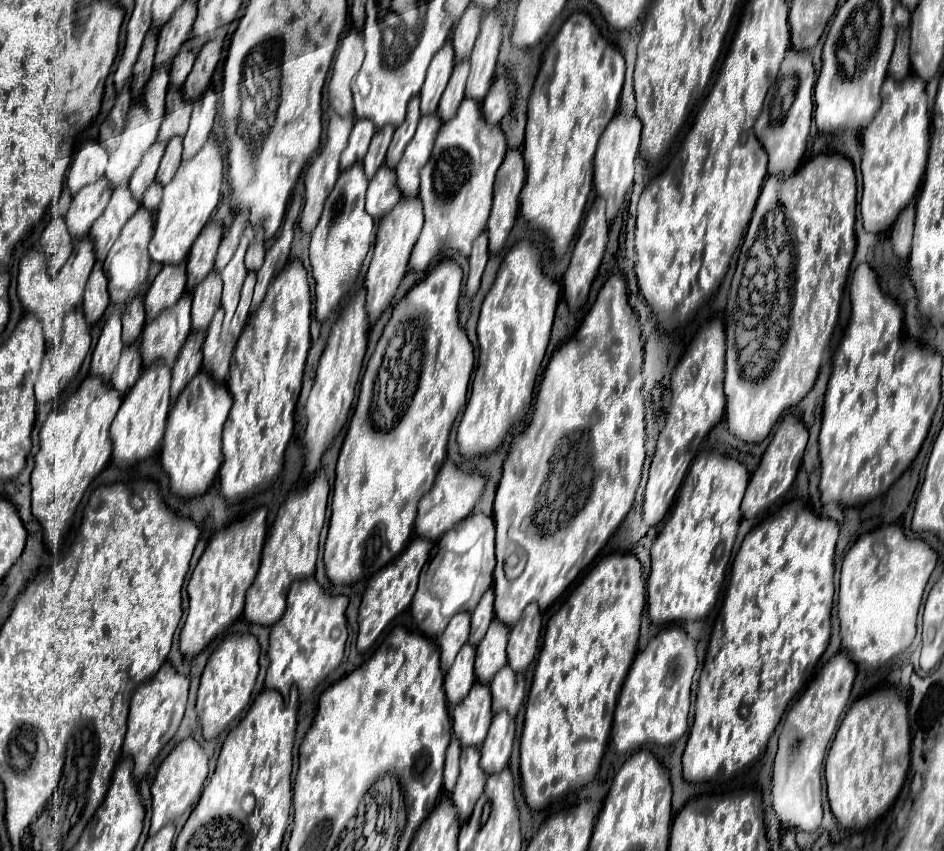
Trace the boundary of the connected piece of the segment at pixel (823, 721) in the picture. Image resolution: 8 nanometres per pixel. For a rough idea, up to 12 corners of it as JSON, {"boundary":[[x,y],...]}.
{"boundary":[[824,664],[786,716],[772,770],[780,826],[816,832],[822,762],[856,664]]}

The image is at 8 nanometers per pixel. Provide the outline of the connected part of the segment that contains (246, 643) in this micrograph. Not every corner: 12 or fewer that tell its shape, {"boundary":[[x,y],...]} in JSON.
{"boundary":[[226,636],[202,672],[196,714],[218,738],[250,704],[260,646]]}

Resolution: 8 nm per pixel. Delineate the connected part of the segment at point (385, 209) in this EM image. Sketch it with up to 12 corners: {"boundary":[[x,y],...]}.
{"boundary":[[384,164],[370,180],[366,210],[380,220],[400,202],[396,172]]}

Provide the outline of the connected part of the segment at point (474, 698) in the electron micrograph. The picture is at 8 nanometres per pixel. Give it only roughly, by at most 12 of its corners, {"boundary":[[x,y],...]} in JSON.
{"boundary":[[476,682],[452,710],[462,746],[482,746],[492,722],[490,688]]}

